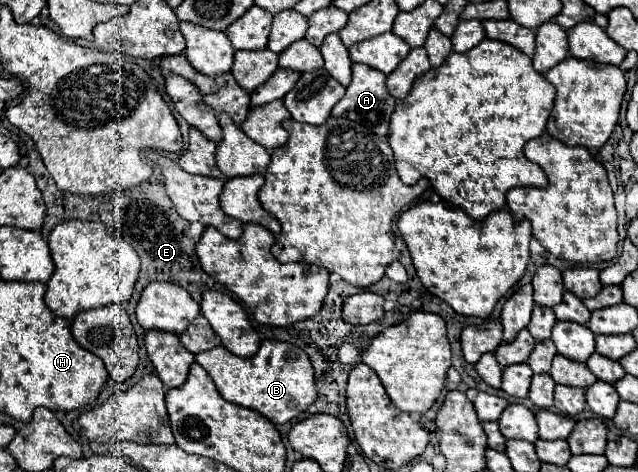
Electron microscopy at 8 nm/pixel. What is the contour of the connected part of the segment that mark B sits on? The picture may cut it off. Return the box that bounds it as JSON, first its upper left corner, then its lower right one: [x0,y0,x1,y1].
[196,340,316,426]

